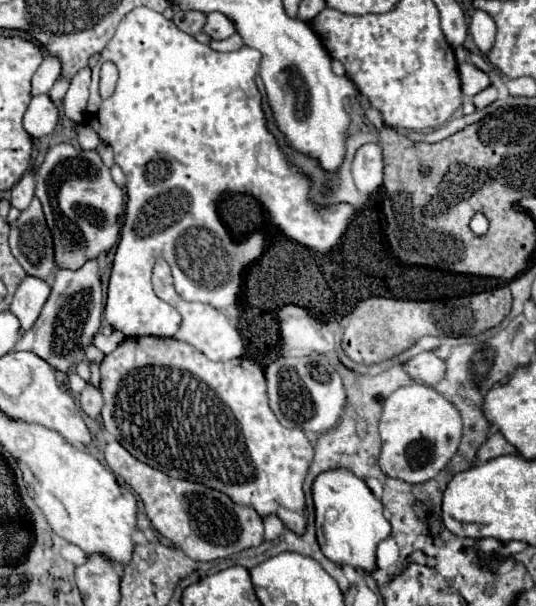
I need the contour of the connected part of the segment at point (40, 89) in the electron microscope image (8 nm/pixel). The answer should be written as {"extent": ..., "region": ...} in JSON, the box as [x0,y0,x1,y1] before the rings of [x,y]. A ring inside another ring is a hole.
{"extent":[31,54,61,96],"region":[[[47,54],[45,60],[41,62],[41,66],[37,68],[35,76],[33,76],[33,82],[31,82],[33,84],[33,96],[47,94],[51,90],[51,86],[55,84],[55,80],[59,78],[59,74],[61,74],[59,58]]]}

